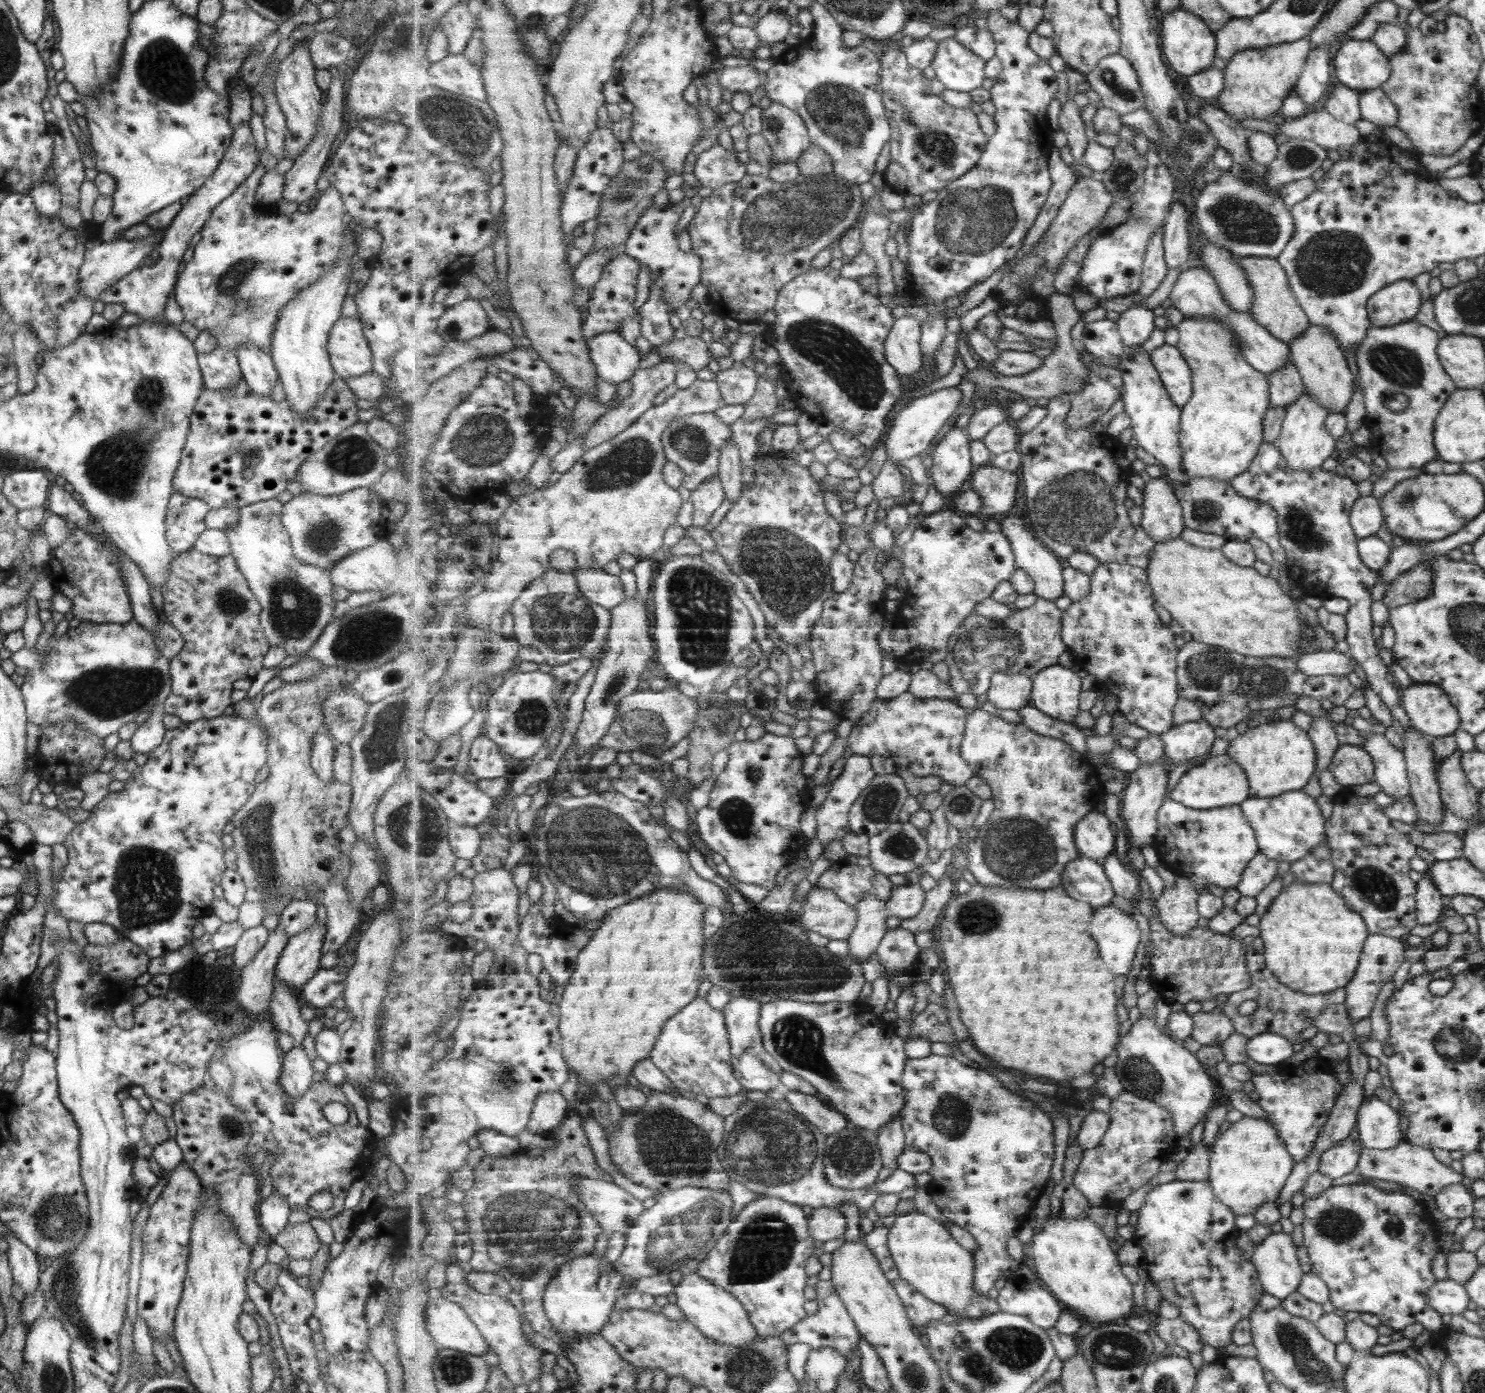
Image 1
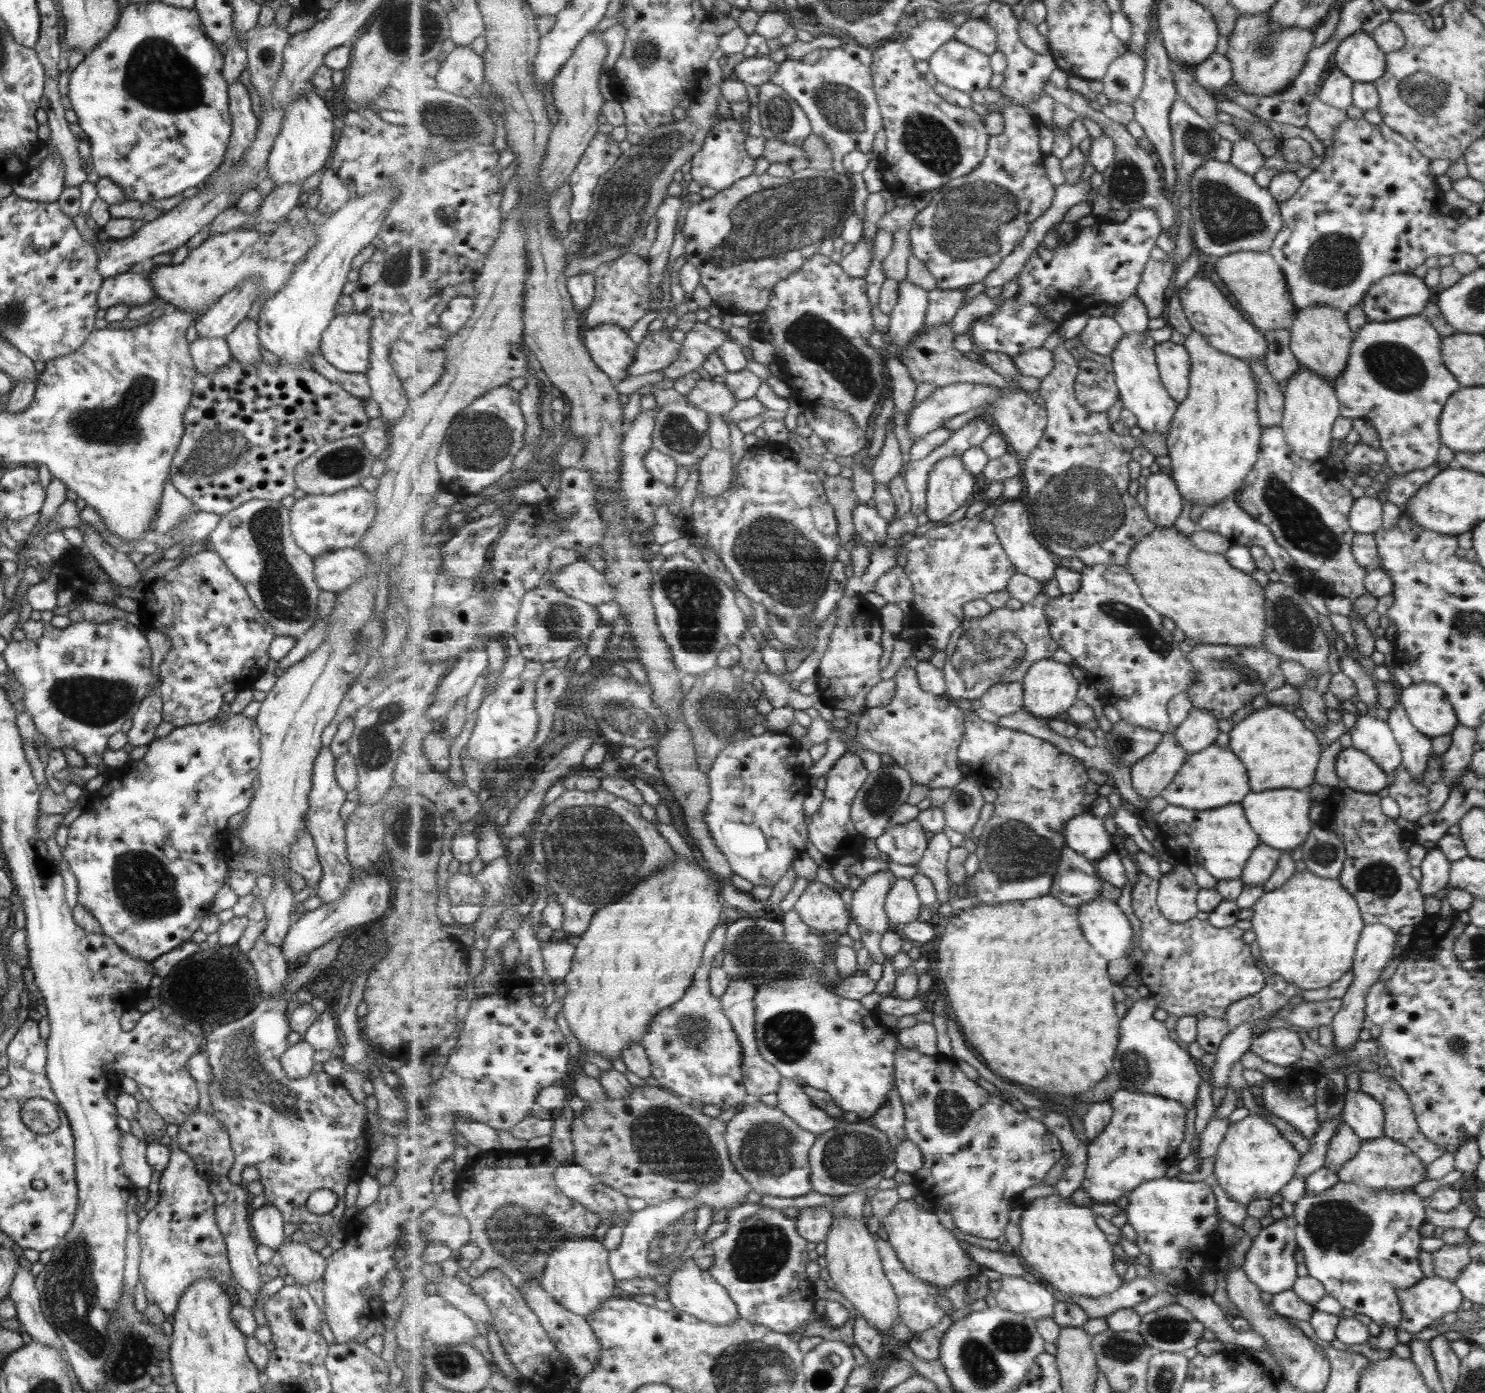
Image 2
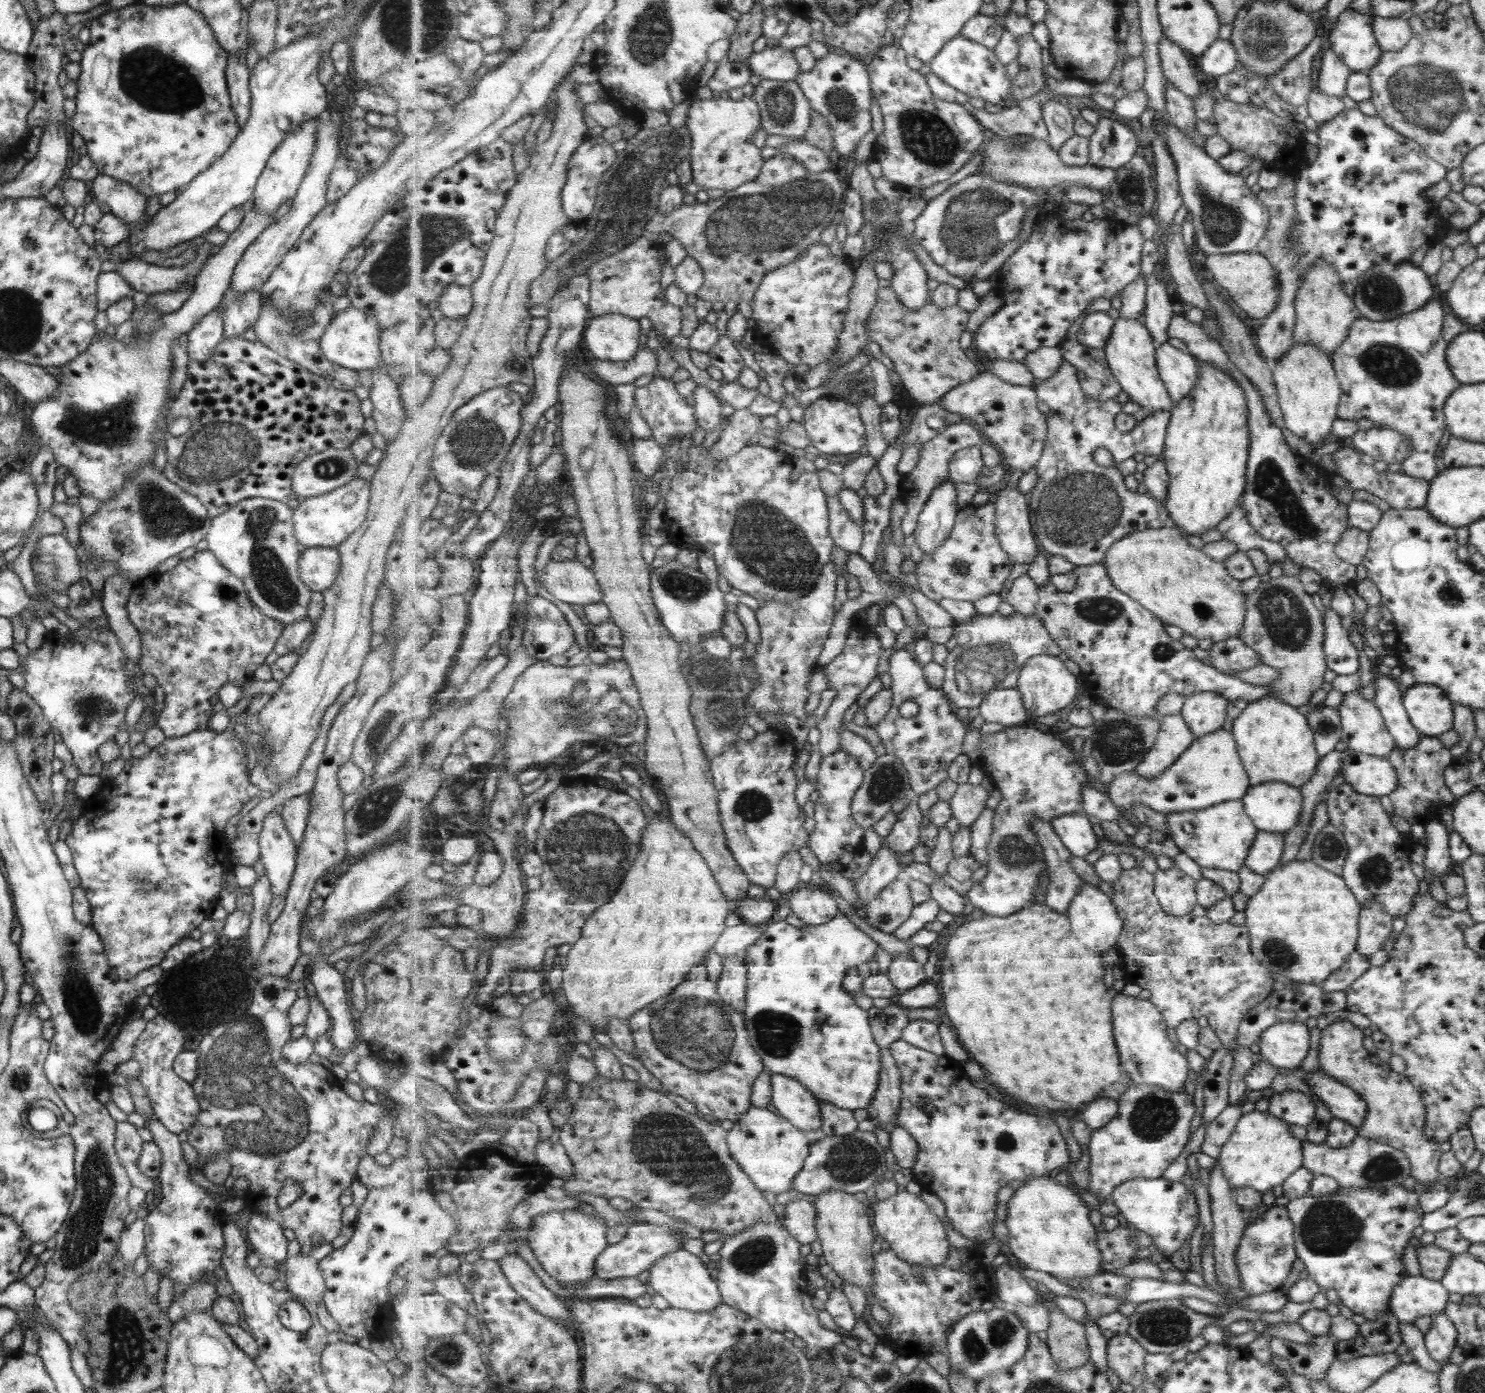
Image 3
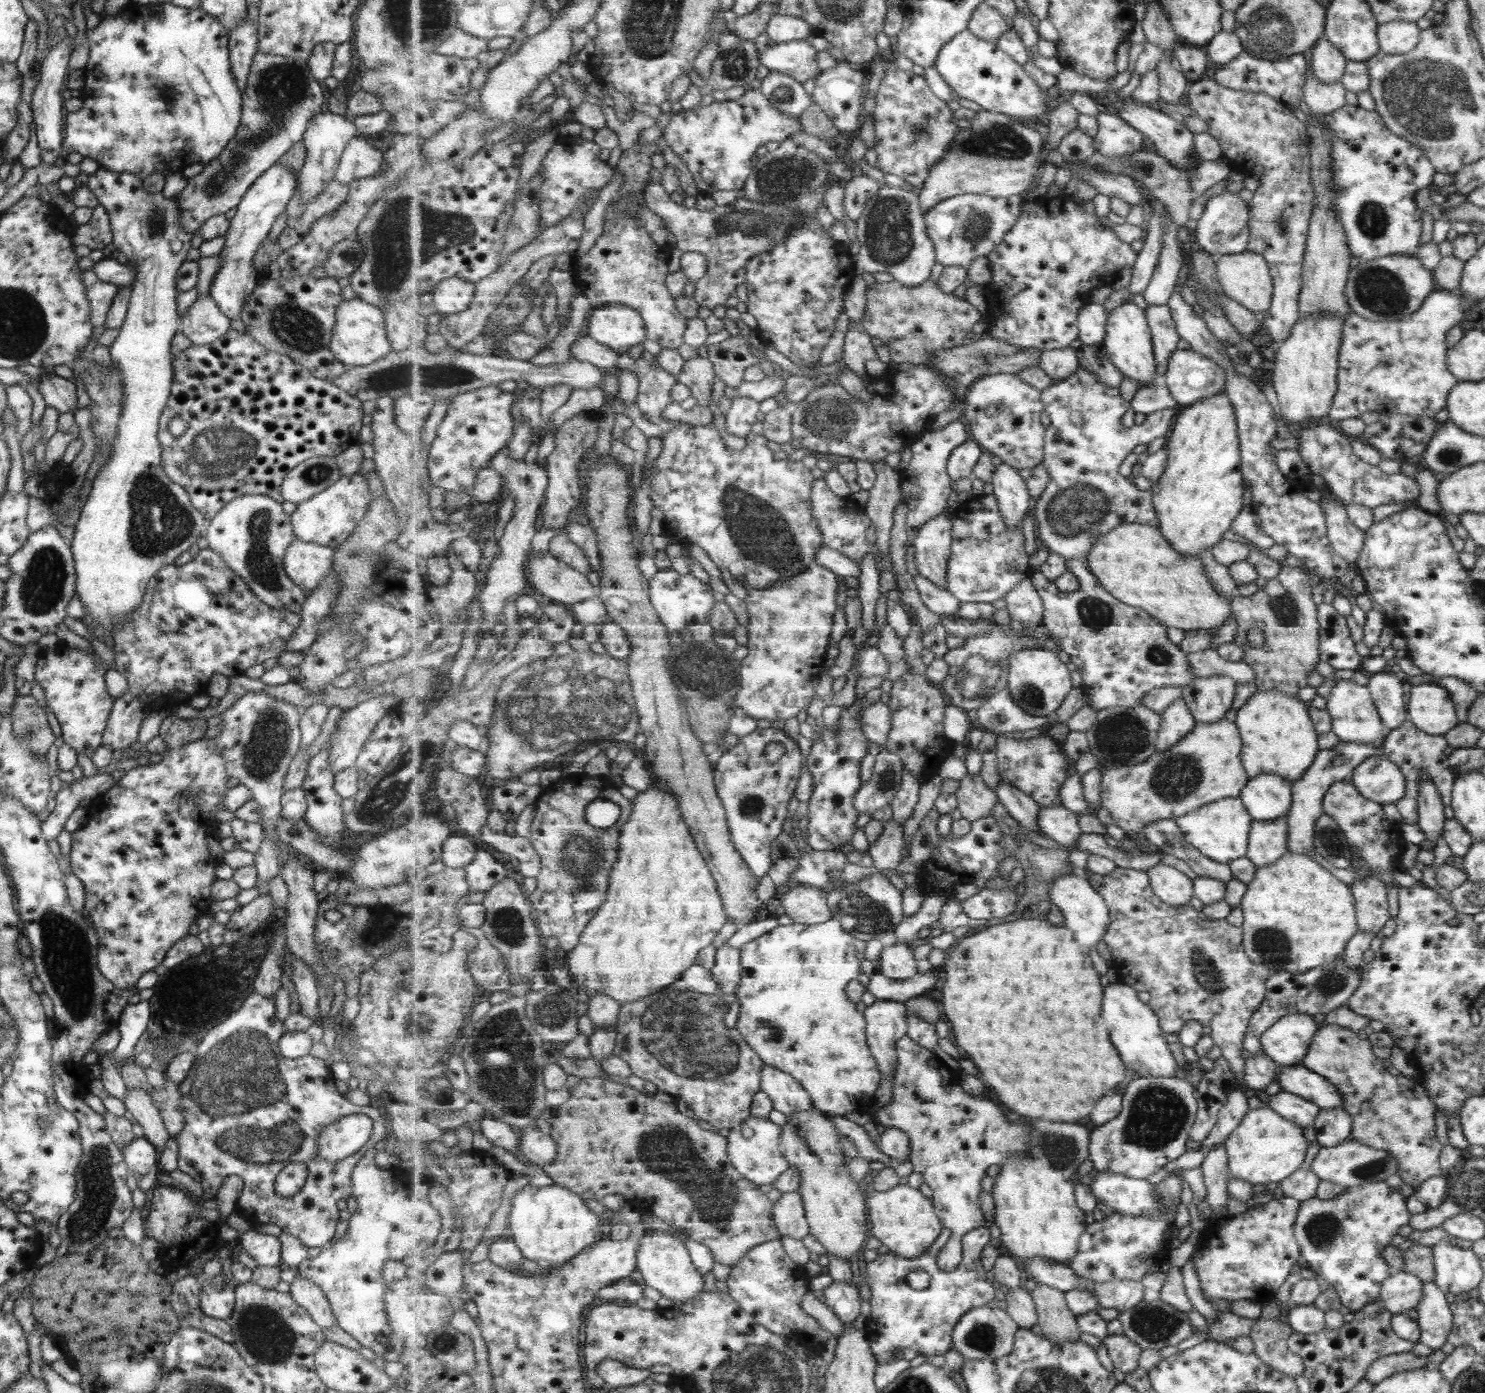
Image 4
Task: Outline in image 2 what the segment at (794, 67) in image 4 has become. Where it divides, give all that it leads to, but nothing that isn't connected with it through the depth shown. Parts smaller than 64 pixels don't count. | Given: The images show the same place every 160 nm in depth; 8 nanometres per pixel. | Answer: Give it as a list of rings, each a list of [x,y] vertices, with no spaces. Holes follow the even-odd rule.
[[[769,55],[748,57],[736,66],[732,76],[747,82],[747,84],[760,87],[775,76],[779,67],[780,64],[773,62]]]

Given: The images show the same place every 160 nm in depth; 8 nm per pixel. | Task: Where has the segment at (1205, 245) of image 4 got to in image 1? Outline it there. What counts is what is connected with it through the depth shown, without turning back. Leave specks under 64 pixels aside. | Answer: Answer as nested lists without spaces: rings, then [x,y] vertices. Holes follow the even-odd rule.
[[[1223,172],[1215,181],[1203,186],[1197,197],[1195,216],[1201,236],[1204,236],[1209,243],[1217,244],[1217,247],[1229,250],[1231,255],[1275,259],[1293,234],[1293,219],[1282,200],[1262,191],[1260,187],[1253,186],[1251,182],[1237,178],[1234,174]]]

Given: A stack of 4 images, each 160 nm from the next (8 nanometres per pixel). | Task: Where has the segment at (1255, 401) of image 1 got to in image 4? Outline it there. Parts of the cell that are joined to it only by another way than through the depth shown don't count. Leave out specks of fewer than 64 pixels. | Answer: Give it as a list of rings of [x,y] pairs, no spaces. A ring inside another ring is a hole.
[[[1222,390],[1221,393],[1202,398],[1195,404],[1179,410],[1172,432],[1169,433],[1166,438],[1165,446],[1168,447],[1168,463],[1163,476],[1153,484],[1149,491],[1153,493],[1153,502],[1156,506],[1157,515],[1160,516],[1159,527],[1161,532],[1164,534],[1165,538],[1170,540],[1177,550],[1182,552],[1182,554],[1200,555],[1202,550],[1205,550],[1206,548],[1210,549],[1212,545],[1216,545],[1217,542],[1222,539],[1221,536],[1223,536],[1223,532],[1225,532],[1227,528],[1231,528],[1232,521],[1235,520],[1237,514],[1240,513],[1239,508],[1241,508],[1241,492],[1243,492],[1243,486],[1241,486],[1241,474],[1239,474],[1239,448],[1237,448],[1237,438],[1235,438],[1235,436],[1237,436],[1237,434],[1235,434],[1235,423],[1236,415],[1234,407],[1232,406],[1230,399]]]

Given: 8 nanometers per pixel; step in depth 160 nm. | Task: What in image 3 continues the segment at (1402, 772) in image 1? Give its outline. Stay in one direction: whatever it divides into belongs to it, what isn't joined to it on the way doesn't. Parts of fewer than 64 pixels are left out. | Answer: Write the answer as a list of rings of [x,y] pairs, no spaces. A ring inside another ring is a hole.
[[[1359,690],[1348,692],[1335,710],[1340,719],[1339,739],[1349,752],[1387,758],[1395,747],[1394,741],[1371,700],[1363,699]]]

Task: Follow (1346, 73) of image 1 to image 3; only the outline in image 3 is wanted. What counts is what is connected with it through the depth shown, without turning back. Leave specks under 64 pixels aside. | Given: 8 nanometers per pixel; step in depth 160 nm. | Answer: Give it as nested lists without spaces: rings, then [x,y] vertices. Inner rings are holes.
[[[1347,7],[1336,16],[1334,25],[1328,36],[1329,49],[1350,72],[1366,73],[1382,53],[1373,37],[1371,19]]]

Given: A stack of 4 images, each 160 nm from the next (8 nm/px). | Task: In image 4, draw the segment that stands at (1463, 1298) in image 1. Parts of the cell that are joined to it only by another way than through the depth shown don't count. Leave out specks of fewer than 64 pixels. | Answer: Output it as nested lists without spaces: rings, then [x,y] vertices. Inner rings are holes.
[[[1392,1272],[1389,1278],[1381,1281],[1377,1302],[1383,1305],[1391,1314],[1404,1314],[1414,1309],[1421,1299],[1422,1281],[1405,1272]]]

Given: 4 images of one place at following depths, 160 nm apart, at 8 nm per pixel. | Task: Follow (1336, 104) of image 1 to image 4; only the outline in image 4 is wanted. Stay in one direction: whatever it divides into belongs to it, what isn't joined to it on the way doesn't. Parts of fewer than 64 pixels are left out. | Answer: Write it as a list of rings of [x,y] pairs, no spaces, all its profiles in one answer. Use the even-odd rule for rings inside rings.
[[[1317,39],[1312,45],[1311,72],[1323,84],[1338,81],[1344,71],[1346,58],[1327,40]]]

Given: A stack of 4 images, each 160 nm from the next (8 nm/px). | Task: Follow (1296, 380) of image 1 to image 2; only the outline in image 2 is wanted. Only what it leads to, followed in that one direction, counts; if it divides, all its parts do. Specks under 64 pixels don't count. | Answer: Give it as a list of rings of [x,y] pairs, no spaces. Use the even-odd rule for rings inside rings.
[[[1275,329],[1263,332],[1266,340],[1264,366],[1267,374],[1273,378],[1278,386],[1284,385],[1285,381],[1297,374],[1300,366],[1291,354],[1289,345],[1289,333],[1287,329]]]

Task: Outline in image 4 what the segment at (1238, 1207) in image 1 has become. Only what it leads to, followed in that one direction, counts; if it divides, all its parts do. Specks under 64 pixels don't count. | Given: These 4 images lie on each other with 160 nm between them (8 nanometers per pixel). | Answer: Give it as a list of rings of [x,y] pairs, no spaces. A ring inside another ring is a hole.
[[[1267,1106],[1248,1109],[1222,1145],[1231,1177],[1246,1180],[1251,1185],[1278,1183],[1287,1178],[1294,1170],[1301,1168],[1307,1147],[1303,1129],[1281,1118]]]

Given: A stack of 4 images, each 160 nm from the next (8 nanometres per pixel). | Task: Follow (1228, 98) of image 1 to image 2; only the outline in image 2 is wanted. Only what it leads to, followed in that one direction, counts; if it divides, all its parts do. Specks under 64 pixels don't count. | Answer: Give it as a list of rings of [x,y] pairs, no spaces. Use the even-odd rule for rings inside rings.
[[[1267,12],[1240,15],[1235,28],[1228,35],[1228,45],[1224,54],[1231,65],[1232,78],[1238,89],[1253,96],[1269,96],[1284,89],[1301,70],[1307,53],[1314,44],[1312,29],[1271,28]]]

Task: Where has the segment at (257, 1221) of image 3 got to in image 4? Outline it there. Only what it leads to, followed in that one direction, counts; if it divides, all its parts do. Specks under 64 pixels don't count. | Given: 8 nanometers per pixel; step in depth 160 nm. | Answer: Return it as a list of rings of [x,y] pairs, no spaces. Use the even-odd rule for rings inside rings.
[[[255,1227],[238,1236],[238,1243],[259,1267],[280,1266],[280,1246],[277,1237],[260,1234]]]

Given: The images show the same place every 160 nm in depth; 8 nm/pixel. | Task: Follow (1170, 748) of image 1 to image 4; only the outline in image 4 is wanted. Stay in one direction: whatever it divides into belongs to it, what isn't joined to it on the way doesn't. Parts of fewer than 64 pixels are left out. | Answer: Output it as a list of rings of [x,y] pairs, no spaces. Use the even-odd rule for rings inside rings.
[[[1211,675],[1206,677],[1197,677],[1192,685],[1184,688],[1183,698],[1188,703],[1189,711],[1192,711],[1196,722],[1219,722],[1225,712],[1231,706],[1233,700],[1233,690],[1236,690],[1233,679],[1225,675]]]

